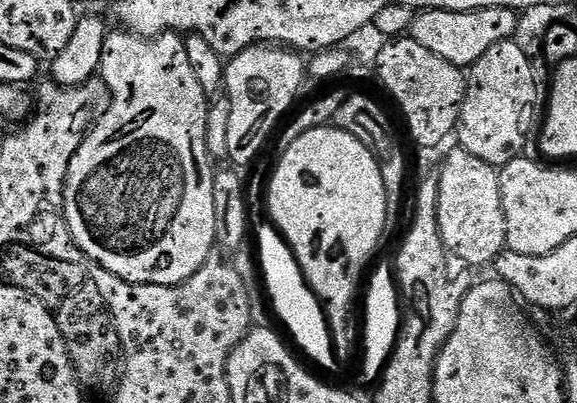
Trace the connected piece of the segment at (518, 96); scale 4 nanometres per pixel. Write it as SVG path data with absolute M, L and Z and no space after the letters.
M515 39L498 42L498 46L490 46L490 50L486 50L486 54L482 54L482 58L472 65L466 76L468 89L464 91L464 100L460 103L460 121L456 123L454 133L455 139L460 139L459 147L463 151L474 154L474 158L482 158L482 162L497 170L525 155L524 147L536 120L536 99L540 96L532 60L516 43Z

